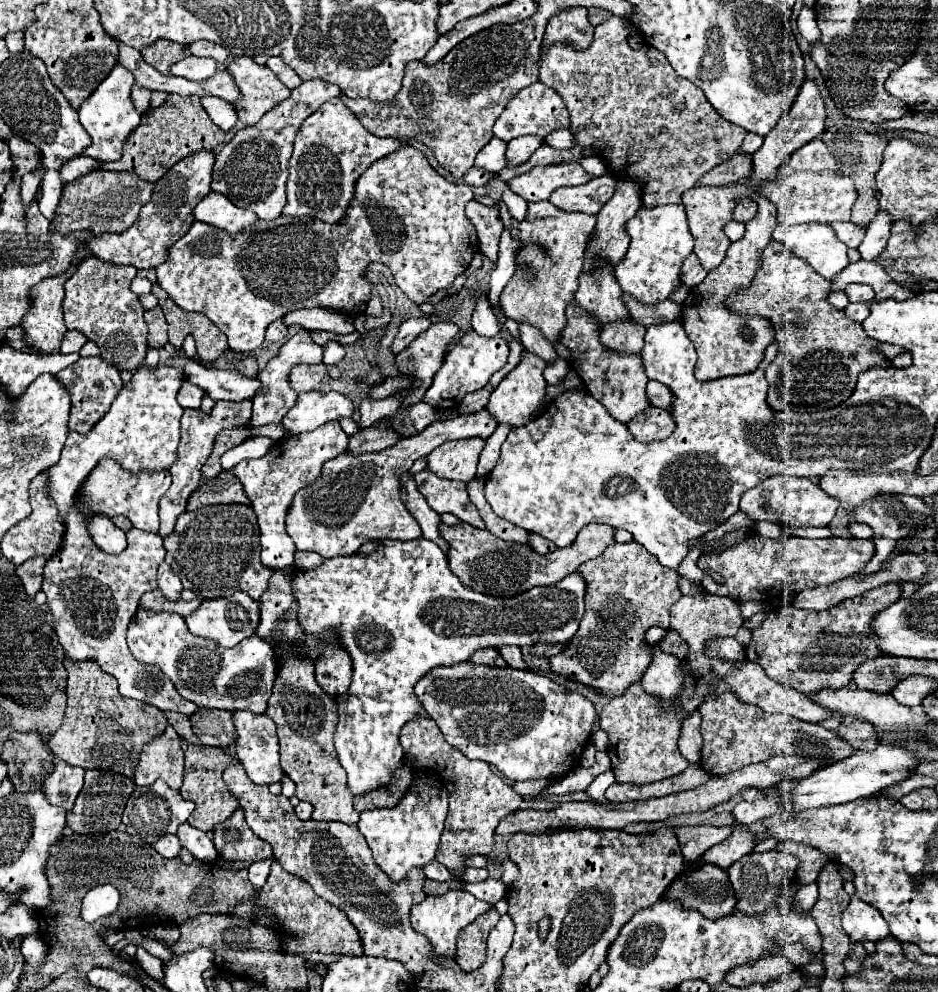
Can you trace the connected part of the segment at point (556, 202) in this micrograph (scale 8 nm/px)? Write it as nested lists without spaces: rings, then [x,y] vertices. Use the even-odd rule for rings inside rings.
[[[603,174],[581,186],[557,188],[549,196],[549,200],[553,202],[553,206],[557,206],[565,212],[597,214],[603,208],[603,204],[611,198],[613,192],[615,192],[615,178]]]

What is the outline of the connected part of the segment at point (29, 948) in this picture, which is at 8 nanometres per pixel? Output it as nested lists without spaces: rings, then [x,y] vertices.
[[[37,934],[25,936],[21,942],[21,952],[27,962],[31,962],[33,966],[39,966],[39,962],[43,962],[43,958],[47,954],[47,944],[43,944]]]

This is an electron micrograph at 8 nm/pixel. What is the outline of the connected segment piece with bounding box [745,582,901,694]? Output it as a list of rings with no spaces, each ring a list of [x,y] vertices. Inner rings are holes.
[[[891,582],[855,598],[843,600],[839,606],[823,612],[799,610],[793,604],[785,604],[769,612],[761,626],[753,630],[751,642],[745,648],[745,658],[757,662],[771,680],[803,694],[813,694],[823,688],[843,688],[851,682],[859,664],[881,656],[869,622],[879,610],[887,608],[899,598],[899,584]]]

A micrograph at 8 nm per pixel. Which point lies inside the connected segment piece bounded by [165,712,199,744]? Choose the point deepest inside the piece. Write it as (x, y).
(182, 725)

